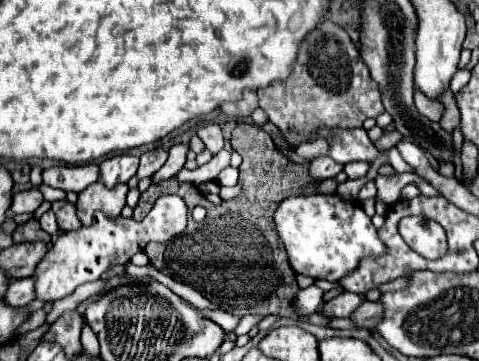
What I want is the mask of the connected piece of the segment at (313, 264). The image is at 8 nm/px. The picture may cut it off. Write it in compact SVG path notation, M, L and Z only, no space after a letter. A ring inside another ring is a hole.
M337 194L287 198L275 212L275 224L289 254L291 268L297 274L313 276L315 280L337 282L345 272L353 272L363 256L381 256L385 252L385 246L377 238L377 230L361 204L341 200Z

